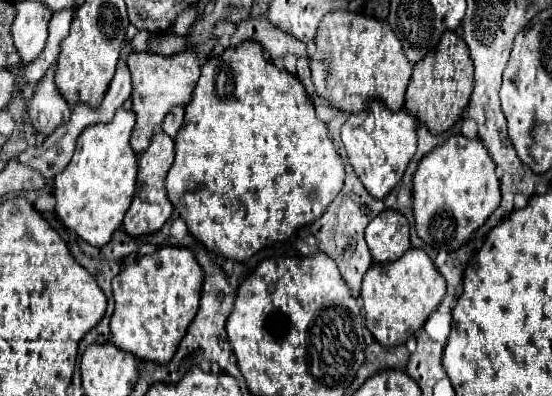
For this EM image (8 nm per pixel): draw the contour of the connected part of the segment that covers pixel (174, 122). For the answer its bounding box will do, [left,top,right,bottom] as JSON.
[162,106,184,138]

